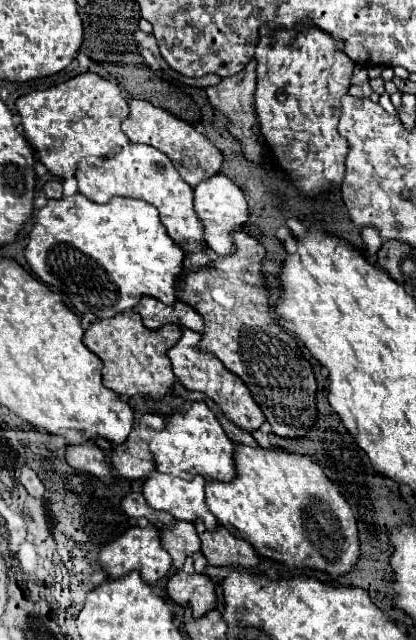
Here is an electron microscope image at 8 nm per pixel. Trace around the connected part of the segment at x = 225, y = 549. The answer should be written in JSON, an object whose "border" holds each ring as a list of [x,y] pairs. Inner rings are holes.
{"border":[[[196,520],[196,532],[202,542],[202,554],[212,566],[232,566],[232,568],[254,568],[260,558],[250,544],[242,538],[236,538],[226,528],[218,526],[216,530],[208,532],[204,524]]]}

